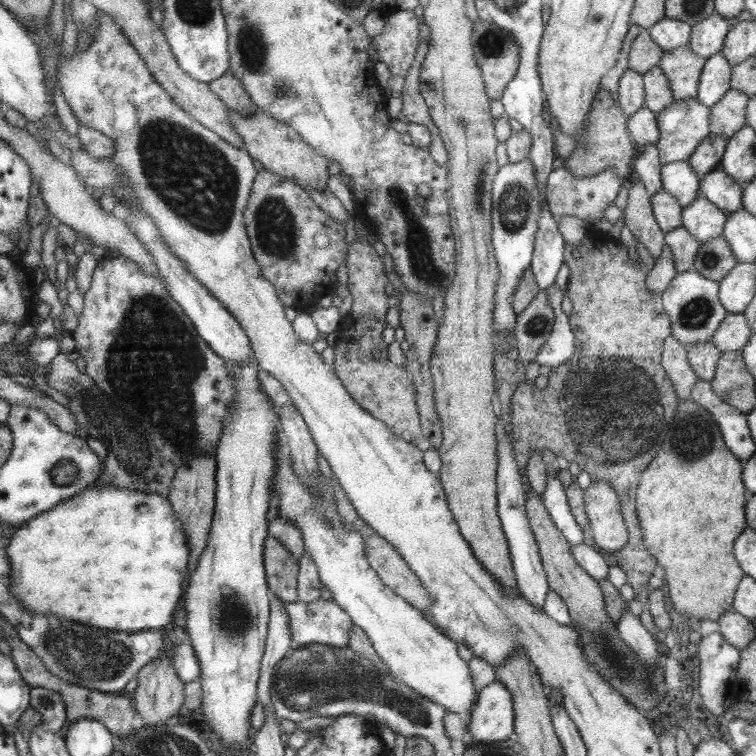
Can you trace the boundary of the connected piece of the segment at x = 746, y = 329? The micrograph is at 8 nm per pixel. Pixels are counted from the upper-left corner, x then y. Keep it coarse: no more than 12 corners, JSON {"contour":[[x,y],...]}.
{"contour":[[742,313],[727,314],[711,341],[741,351],[753,333]]}

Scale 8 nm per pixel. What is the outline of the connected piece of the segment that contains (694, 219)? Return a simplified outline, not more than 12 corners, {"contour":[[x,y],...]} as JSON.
{"contour":[[698,197],[681,216],[700,244],[724,236],[727,214]]}

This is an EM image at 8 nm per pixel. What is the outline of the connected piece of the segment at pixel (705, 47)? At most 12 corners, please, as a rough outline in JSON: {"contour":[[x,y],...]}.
{"contour":[[715,12],[692,26],[688,46],[708,60],[725,46],[730,24]]}

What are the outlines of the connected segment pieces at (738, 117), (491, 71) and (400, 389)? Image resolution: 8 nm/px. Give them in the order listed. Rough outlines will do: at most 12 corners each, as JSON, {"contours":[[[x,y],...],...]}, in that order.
{"contours":[[[731,88],[712,106],[712,134],[748,123],[749,96]],[[474,23],[477,64],[486,92],[501,99],[520,66],[508,30]],[[355,239],[352,312],[333,370],[398,437],[422,438],[417,388],[394,364],[386,260]]]}

